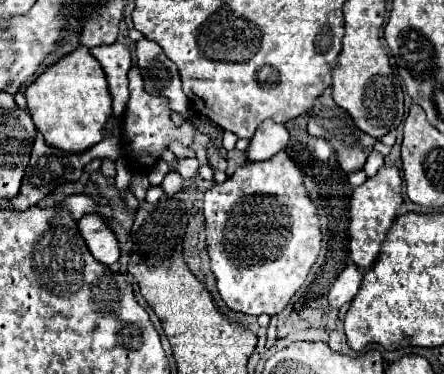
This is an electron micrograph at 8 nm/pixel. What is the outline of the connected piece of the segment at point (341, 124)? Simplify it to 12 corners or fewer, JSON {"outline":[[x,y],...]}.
{"outline":[[331,88],[309,110],[307,132],[335,148],[345,172],[359,170],[373,136],[353,124]]}

